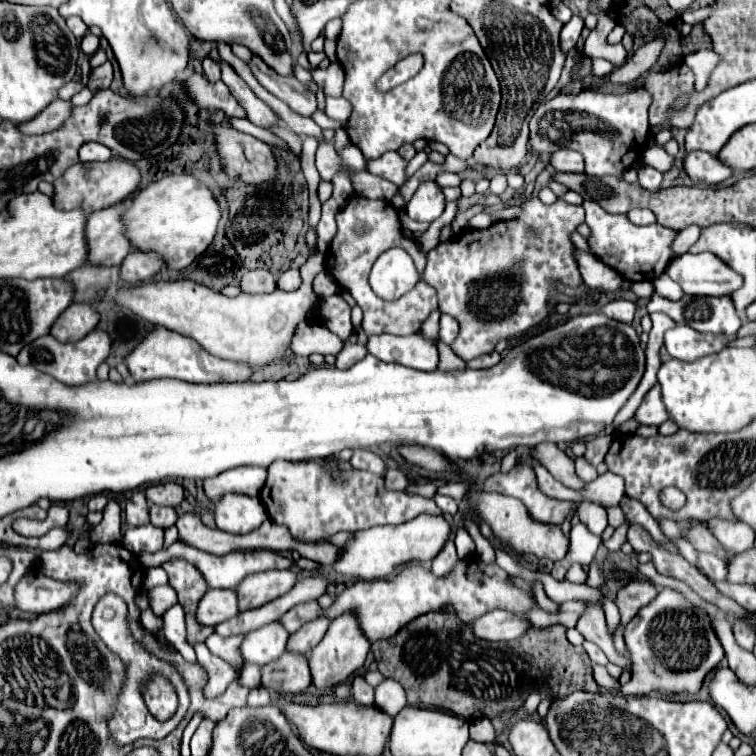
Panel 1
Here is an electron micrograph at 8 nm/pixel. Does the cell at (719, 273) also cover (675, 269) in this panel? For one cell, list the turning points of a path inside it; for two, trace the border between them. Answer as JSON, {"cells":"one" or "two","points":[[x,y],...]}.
{"cells":"one","points":[[688,270],[676,267]]}

